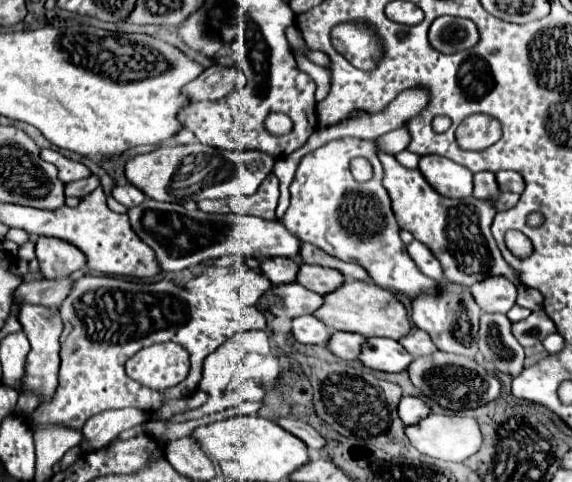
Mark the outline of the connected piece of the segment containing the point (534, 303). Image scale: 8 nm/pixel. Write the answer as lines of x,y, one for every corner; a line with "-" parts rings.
519,287
519,297
517,297
517,305
527,307
527,309
541,309
541,293
527,289
527,287

